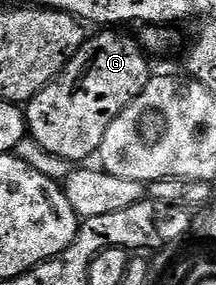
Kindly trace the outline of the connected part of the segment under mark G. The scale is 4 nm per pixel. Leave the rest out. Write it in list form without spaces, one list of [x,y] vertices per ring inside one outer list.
[[[106,27],[95,35],[87,36],[86,42],[76,51],[74,58],[66,64],[62,72],[54,80],[49,81],[35,97],[24,105],[24,116],[28,135],[40,143],[52,155],[60,155],[60,159],[71,163],[86,163],[89,157],[97,154],[100,143],[104,143],[104,135],[108,127],[144,91],[144,87],[150,82],[152,70],[146,60],[147,54],[133,36],[126,31],[115,31]]]

